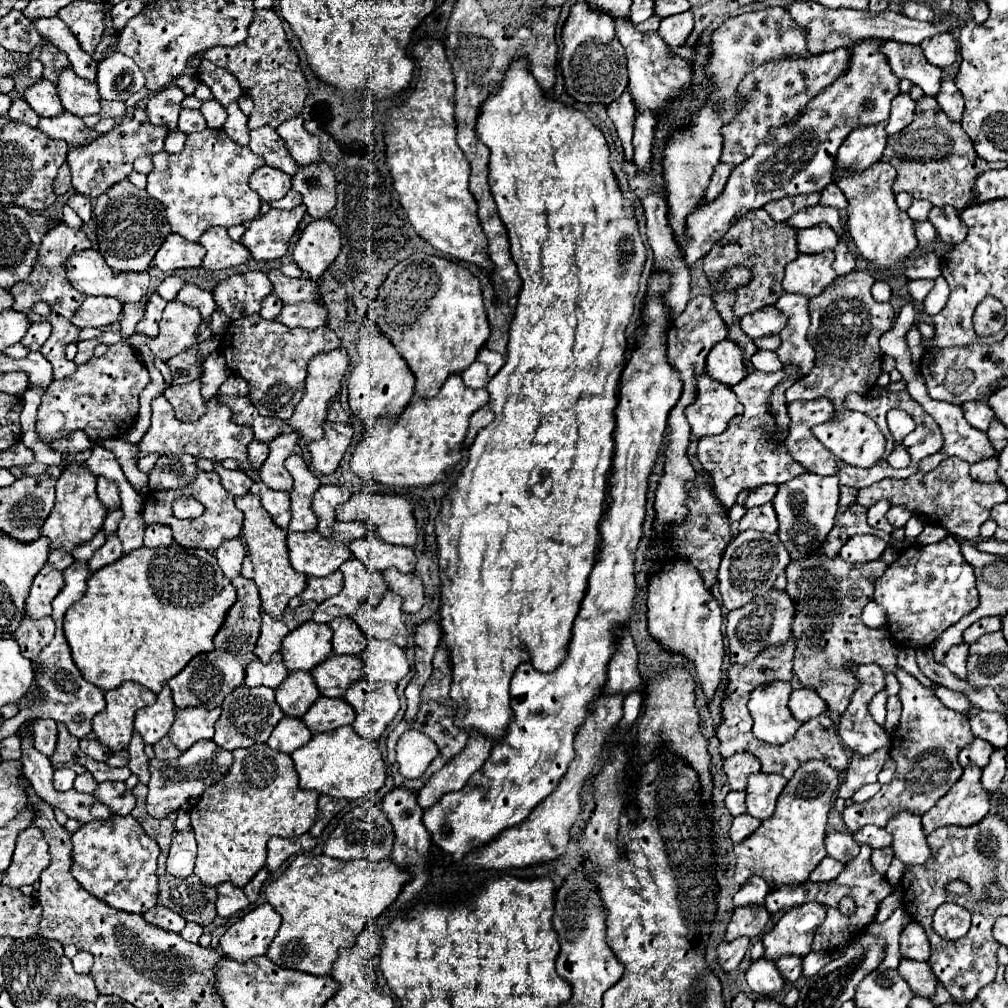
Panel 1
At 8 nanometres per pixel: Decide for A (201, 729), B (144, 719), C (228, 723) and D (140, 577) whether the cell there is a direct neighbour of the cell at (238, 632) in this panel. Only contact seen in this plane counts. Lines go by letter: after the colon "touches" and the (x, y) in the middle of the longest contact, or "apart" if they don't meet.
A: touches (198, 706)
B: touches (171, 695)
C: touches (230, 693)
D: touches (214, 636)

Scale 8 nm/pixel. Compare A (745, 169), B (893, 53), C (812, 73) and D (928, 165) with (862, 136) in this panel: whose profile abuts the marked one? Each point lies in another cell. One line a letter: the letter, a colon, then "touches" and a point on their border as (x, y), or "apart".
A: touches (846, 138)
B: apart
C: apart
D: touches (884, 148)

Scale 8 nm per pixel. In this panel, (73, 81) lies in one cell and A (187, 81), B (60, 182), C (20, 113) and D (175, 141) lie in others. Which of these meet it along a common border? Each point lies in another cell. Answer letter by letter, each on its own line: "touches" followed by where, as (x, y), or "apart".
A: apart
B: apart
C: apart
D: apart

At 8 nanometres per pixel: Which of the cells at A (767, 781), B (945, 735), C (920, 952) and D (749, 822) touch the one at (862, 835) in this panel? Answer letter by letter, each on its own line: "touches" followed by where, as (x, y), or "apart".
A: apart
B: touches (867, 825)
C: apart
D: apart

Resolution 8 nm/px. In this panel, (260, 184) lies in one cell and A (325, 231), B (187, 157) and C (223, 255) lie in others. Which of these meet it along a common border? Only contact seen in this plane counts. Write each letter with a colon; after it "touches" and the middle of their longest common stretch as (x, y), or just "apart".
A: apart
B: touches (251, 187)
C: apart

